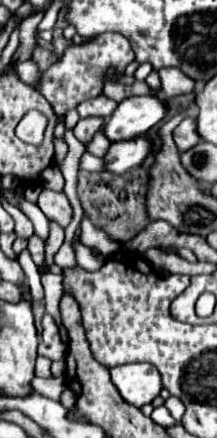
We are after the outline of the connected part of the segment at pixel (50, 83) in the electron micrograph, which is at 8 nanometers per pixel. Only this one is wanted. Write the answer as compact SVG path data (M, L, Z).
M106 32L86 44L80 44L80 46L72 44L54 66L42 72L42 84L38 90L52 104L56 114L66 114L66 110L76 108L80 102L90 100L102 92L102 76L108 66L114 64L118 66L118 72L122 72L126 64L132 60L134 60L134 52L130 42L122 34Z

